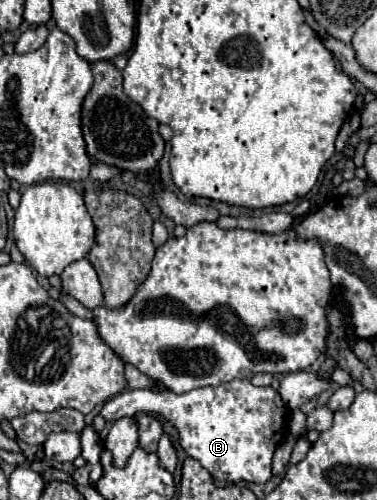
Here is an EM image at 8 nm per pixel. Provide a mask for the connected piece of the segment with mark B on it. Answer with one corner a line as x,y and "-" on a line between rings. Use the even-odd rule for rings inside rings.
229,381
219,387
203,387
193,389
189,393
173,393
169,389
153,391
153,387
145,389
125,389
117,397
111,397
103,409
101,415
105,421
117,421
121,417
133,417
135,413
153,413
161,415
165,421
169,421
179,431
179,445
183,451
197,459
203,469
211,473
213,479
225,481
225,483
267,483
271,479
271,461
277,445
285,437
285,403
281,401
279,391
273,387
255,387
251,381

